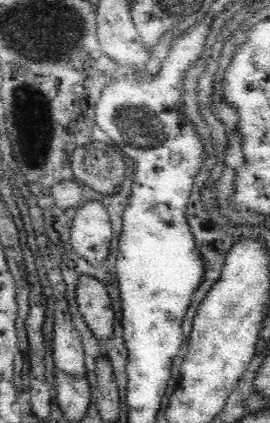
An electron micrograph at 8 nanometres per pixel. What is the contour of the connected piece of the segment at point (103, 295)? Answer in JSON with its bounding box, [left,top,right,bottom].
[76,275,116,341]

